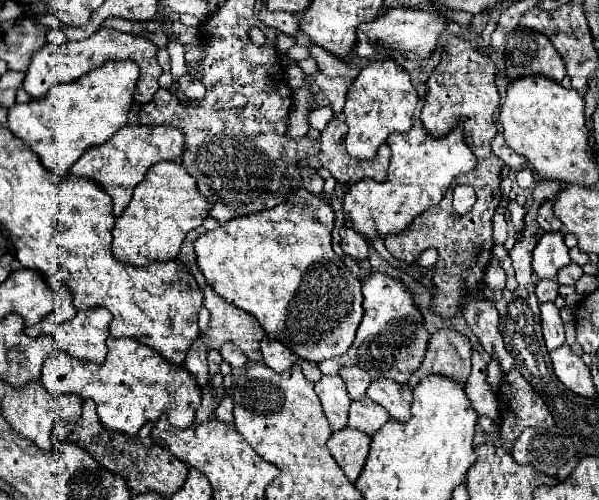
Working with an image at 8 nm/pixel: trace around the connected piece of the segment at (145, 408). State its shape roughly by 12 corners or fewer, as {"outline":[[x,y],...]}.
{"outline":[[108,337],[102,365],[56,349],[54,397],[92,399],[106,429],[136,435],[164,413],[194,425],[202,387],[184,365]]}

